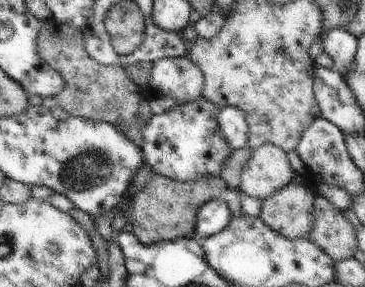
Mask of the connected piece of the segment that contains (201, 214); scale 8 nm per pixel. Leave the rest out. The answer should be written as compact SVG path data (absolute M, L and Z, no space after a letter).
M220 198L208 201L197 211L195 221L195 238L200 241L209 239L231 223L232 213L225 201Z

